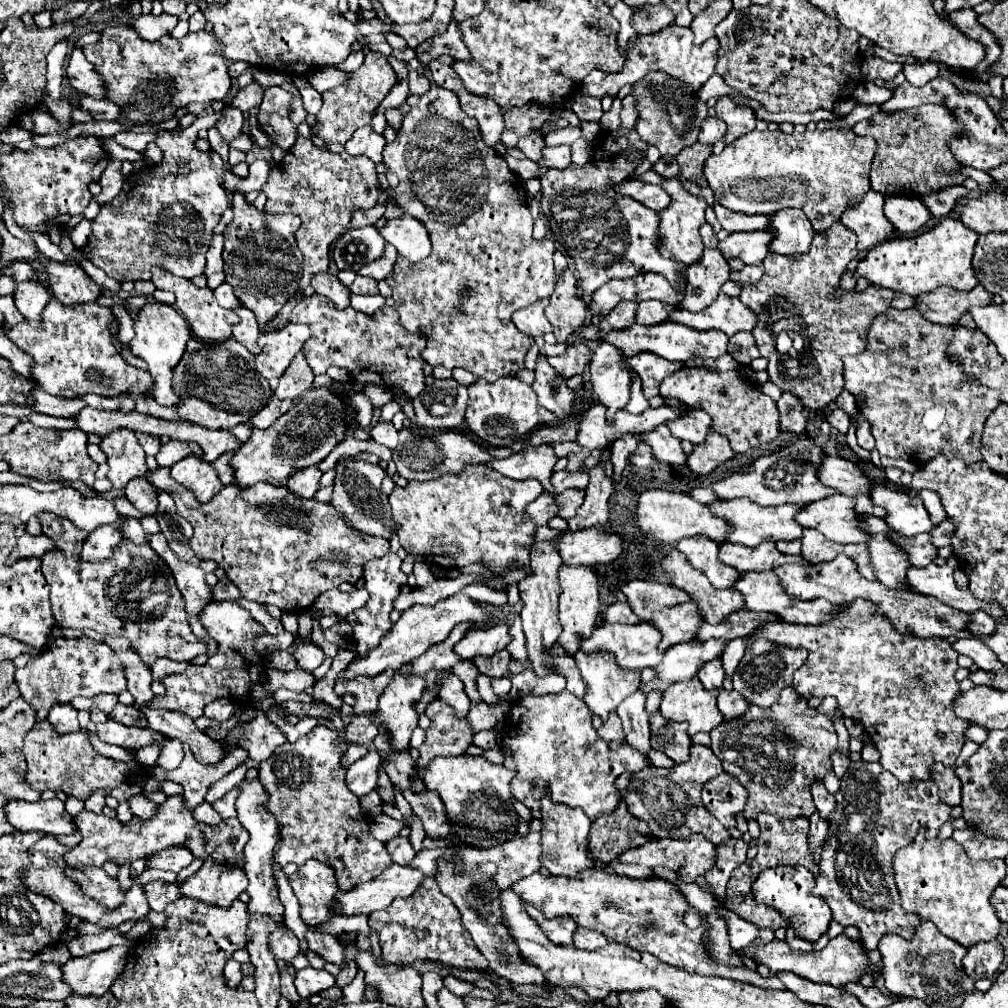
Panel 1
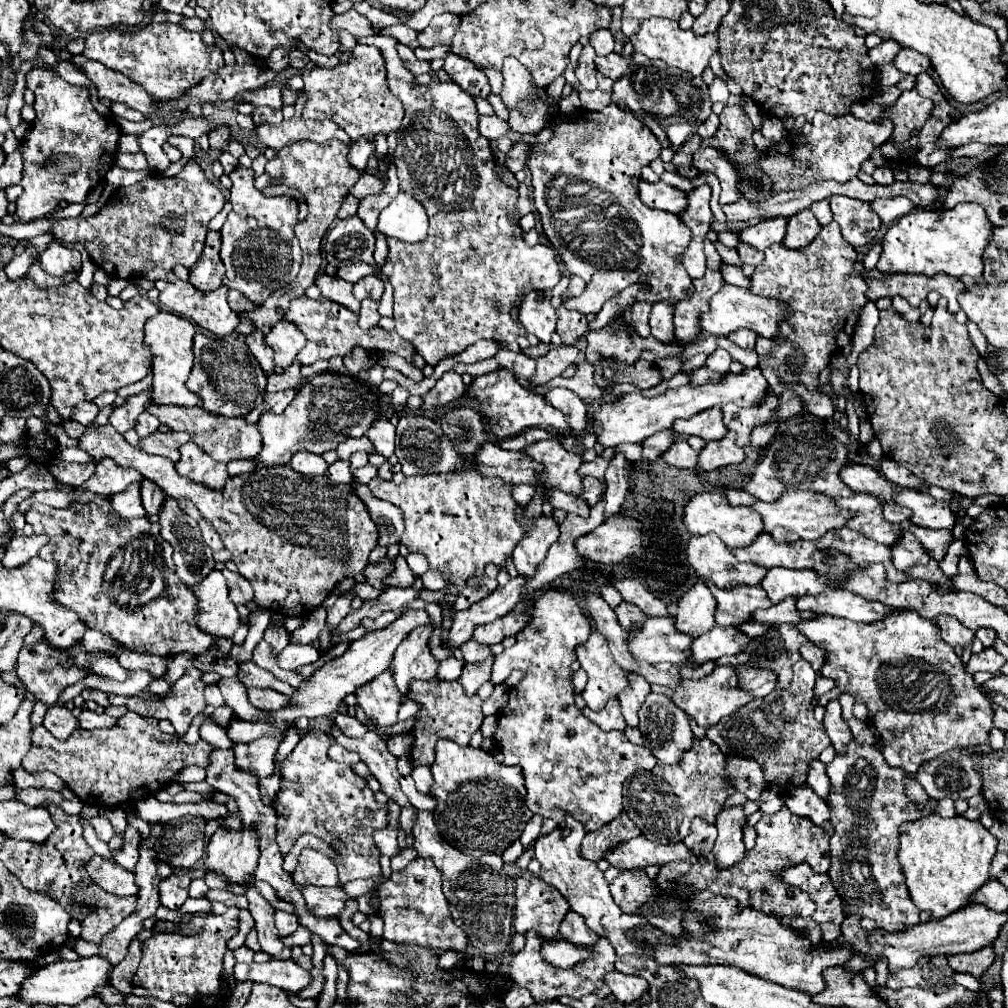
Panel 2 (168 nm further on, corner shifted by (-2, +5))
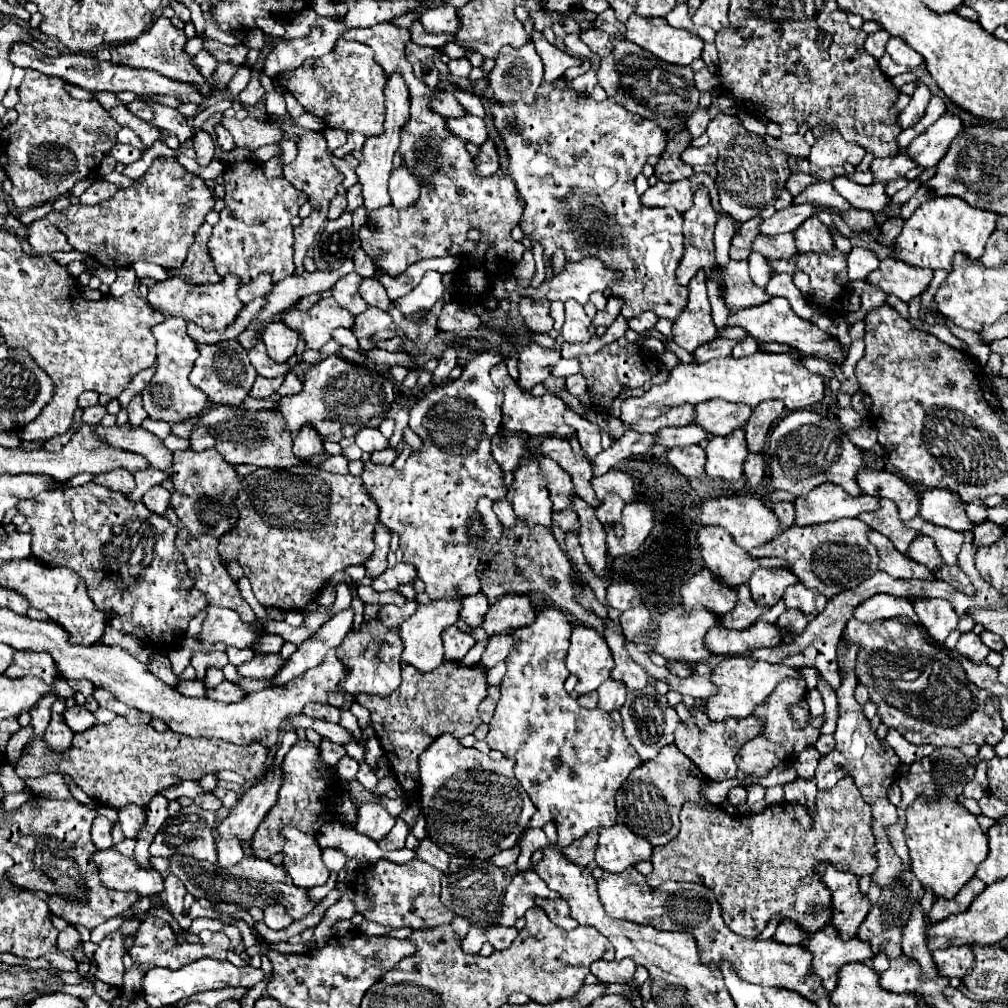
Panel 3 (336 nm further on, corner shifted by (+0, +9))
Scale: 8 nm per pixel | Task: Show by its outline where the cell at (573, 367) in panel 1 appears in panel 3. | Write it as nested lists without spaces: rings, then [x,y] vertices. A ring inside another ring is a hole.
[[[536,344],[524,346],[518,358],[520,386],[524,390],[530,390],[532,386],[544,382],[560,358],[560,344],[556,344],[554,348],[542,348]]]

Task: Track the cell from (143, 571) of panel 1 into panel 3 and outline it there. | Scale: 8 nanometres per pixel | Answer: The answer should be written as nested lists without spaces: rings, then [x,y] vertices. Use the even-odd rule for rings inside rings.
[[[88,482],[76,488],[40,492],[32,500],[20,502],[18,510],[32,526],[32,556],[44,558],[48,566],[70,566],[80,578],[84,578],[94,606],[100,612],[110,614],[106,624],[134,636],[146,648],[170,648],[186,634],[188,622],[208,606],[204,594],[192,586],[184,560],[176,554],[176,526],[172,526],[164,516],[152,514],[142,502],[128,502],[124,494]]]

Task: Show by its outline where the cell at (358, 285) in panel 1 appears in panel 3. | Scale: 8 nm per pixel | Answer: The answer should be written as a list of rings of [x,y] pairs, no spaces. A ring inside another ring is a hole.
[[[364,278],[362,282],[360,282],[360,296],[364,298],[364,302],[366,304],[370,304],[370,306],[376,306],[376,308],[380,308],[380,310],[388,310],[388,306],[390,306],[390,298],[386,296],[386,288],[376,280],[376,278]]]

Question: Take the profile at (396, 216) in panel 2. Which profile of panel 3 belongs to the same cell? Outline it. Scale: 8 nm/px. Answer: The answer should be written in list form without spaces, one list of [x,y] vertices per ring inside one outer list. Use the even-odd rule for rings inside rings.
[[[398,168],[398,170],[392,170],[392,174],[390,174],[390,190],[388,192],[392,198],[392,206],[396,210],[402,210],[416,202],[418,194],[420,194],[420,184],[412,172]]]

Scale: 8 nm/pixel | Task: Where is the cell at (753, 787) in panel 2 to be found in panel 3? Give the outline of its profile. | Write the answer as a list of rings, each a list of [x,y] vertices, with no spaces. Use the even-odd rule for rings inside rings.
[[[756,736],[740,748],[740,752],[736,754],[736,766],[744,772],[744,776],[764,778],[784,758],[786,754],[784,750],[780,750],[780,746],[766,740],[764,736]]]

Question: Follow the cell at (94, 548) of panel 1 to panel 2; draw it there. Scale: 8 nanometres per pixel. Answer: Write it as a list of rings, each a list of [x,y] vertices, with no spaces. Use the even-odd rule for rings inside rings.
[[[134,482],[124,492],[114,494],[110,500],[120,518],[138,518],[138,516],[146,514],[142,500],[140,500],[140,482]]]

